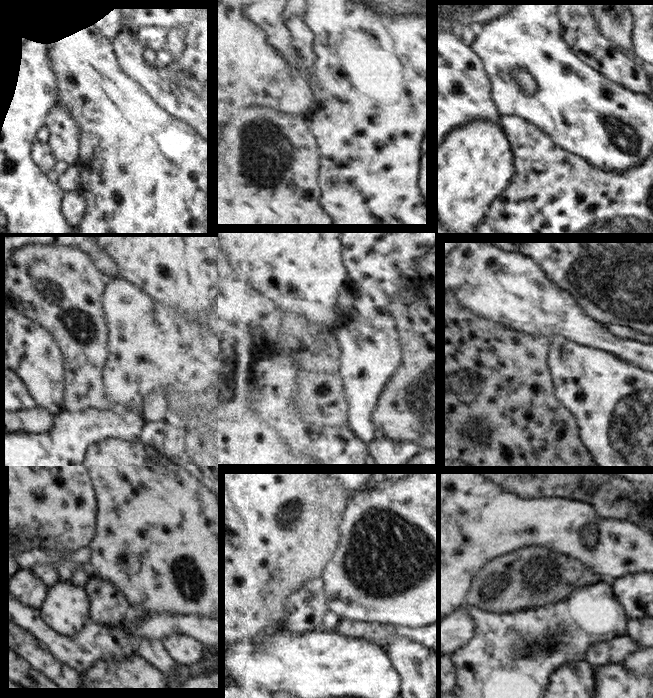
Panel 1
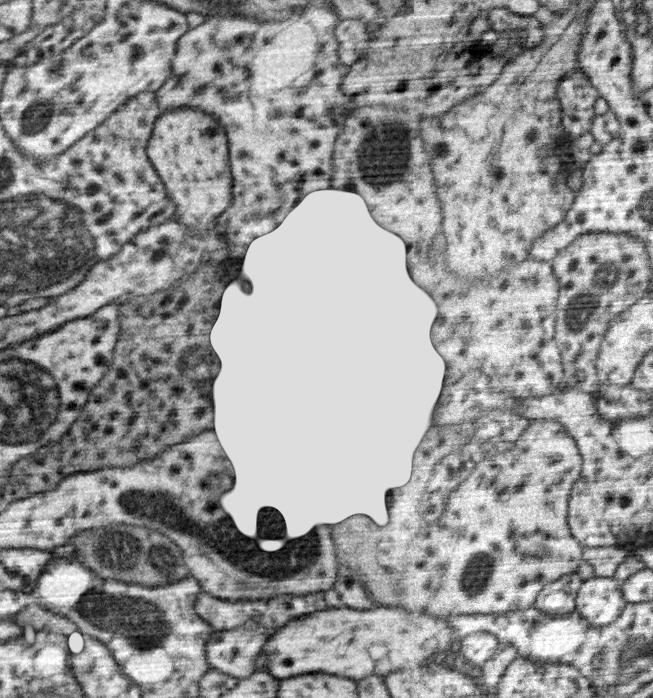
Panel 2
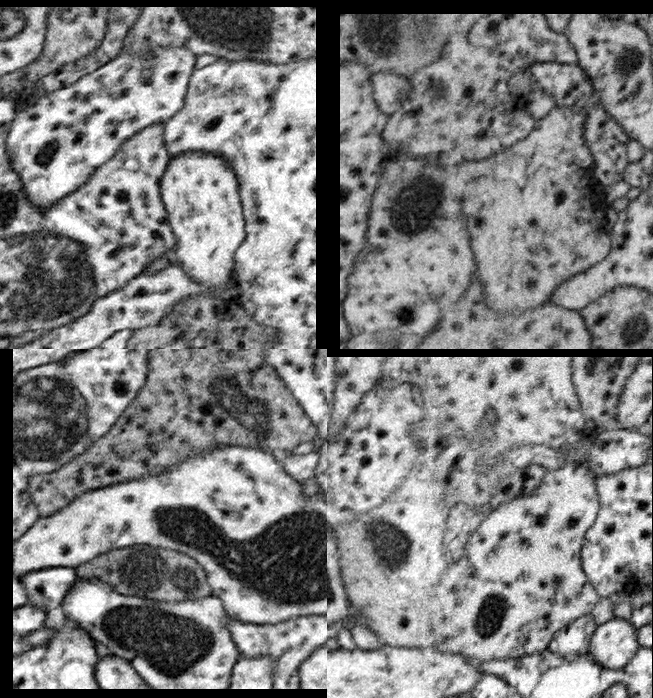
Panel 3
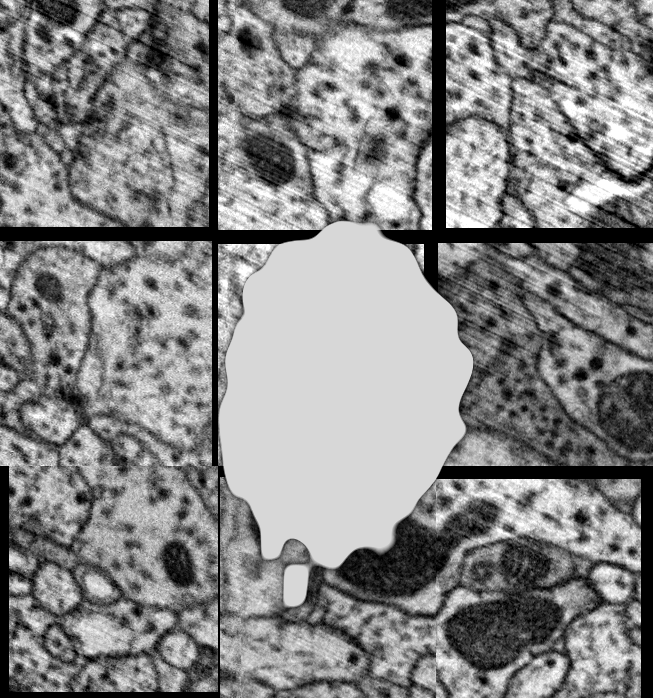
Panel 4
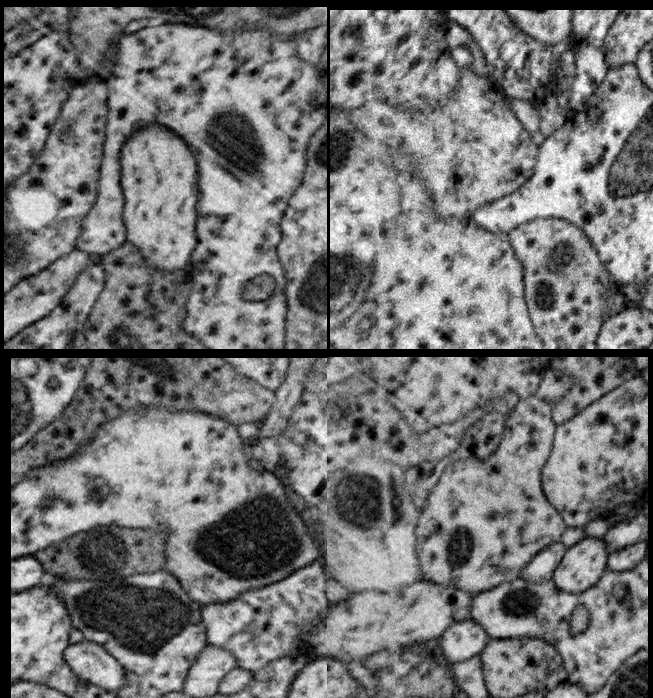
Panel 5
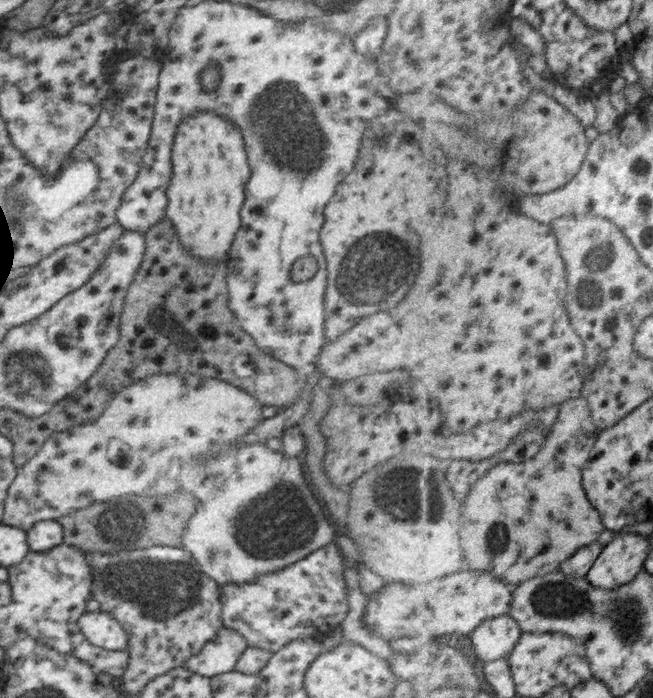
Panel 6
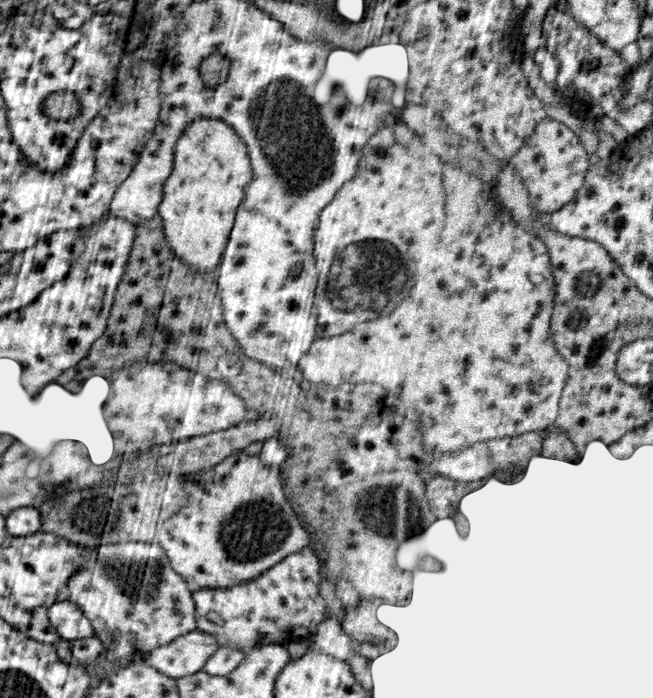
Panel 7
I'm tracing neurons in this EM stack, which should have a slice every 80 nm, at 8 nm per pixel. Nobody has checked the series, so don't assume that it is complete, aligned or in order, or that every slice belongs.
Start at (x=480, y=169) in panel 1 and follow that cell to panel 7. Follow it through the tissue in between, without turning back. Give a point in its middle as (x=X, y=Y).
(x=209, y=166)

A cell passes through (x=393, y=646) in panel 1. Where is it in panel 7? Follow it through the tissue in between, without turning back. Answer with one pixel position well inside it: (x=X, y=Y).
(x=184, y=655)

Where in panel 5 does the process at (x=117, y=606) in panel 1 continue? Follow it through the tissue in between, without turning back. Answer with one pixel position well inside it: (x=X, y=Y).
(x=540, y=569)

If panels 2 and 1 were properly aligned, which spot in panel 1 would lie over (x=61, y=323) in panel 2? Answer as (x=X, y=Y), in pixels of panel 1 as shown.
(x=605, y=351)

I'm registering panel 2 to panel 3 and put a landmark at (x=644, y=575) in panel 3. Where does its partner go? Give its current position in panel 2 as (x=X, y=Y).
(x=632, y=529)

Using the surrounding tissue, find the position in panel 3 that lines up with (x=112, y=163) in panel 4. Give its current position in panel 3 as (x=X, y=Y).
(x=566, y=219)

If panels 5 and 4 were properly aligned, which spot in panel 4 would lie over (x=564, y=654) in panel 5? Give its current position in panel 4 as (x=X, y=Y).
(x=76, y=673)

